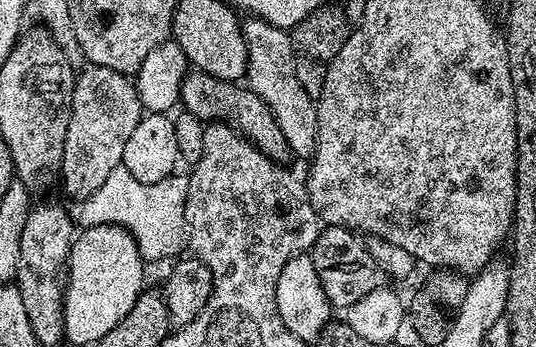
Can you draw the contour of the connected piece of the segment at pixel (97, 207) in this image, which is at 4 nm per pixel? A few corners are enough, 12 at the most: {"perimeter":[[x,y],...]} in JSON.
{"perimeter":[[119,167],[77,206],[119,225],[147,262],[188,245],[189,176],[149,185]]}

